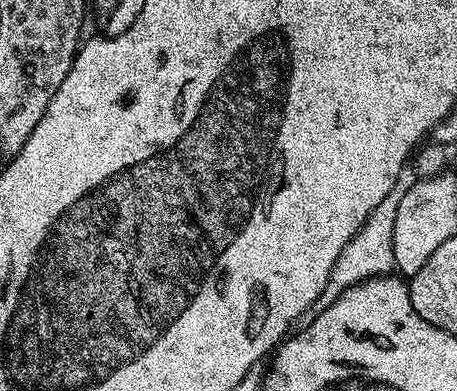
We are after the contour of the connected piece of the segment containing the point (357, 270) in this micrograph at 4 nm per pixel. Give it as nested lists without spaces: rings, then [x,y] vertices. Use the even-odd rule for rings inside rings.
[[[406,166],[398,174],[396,186],[390,190],[390,194],[386,198],[382,198],[382,202],[378,202],[378,206],[366,218],[366,222],[358,230],[358,234],[354,234],[354,238],[350,238],[350,242],[346,242],[346,250],[342,250],[342,254],[338,254],[338,262],[334,262],[334,270],[330,270],[326,290],[322,290],[322,294],[318,294],[318,298],[314,298],[314,302],[308,308],[307,315],[309,317],[315,318],[318,314],[322,314],[322,310],[326,310],[326,306],[334,303],[350,286],[361,284],[363,280],[373,280],[375,276],[389,275],[393,271],[394,214],[398,214],[398,202],[402,202],[404,191],[411,186],[413,179],[413,169]]]

